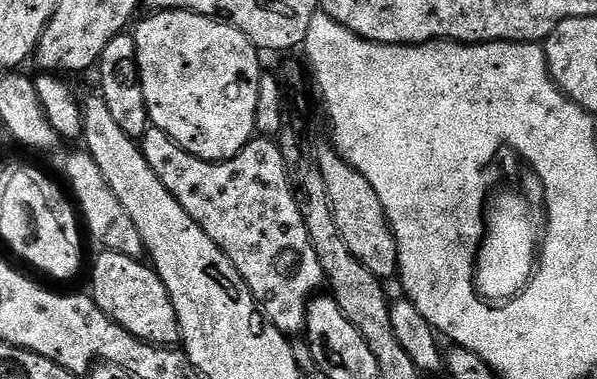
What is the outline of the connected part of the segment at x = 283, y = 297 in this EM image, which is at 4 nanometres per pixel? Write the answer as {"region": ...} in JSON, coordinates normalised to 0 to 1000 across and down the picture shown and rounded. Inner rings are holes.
{"region":[[[248,338],[233,380],[246,430],[253,430],[253,451],[273,472],[273,493],[300,525],[300,546],[353,620],[353,631],[387,683],[394,715],[414,747],[424,786],[444,839],[457,860],[479,884],[509,881],[511,834],[518,821],[518,799],[526,792],[531,760],[546,749],[543,710],[534,694],[534,673],[528,673],[528,652],[521,641],[521,620],[514,620],[514,588],[508,567],[501,567],[501,546],[494,536],[491,496],[481,462],[477,422],[471,406],[471,385],[457,367],[425,367],[400,398],[385,425],[342,425],[300,388],[273,346]]]}

